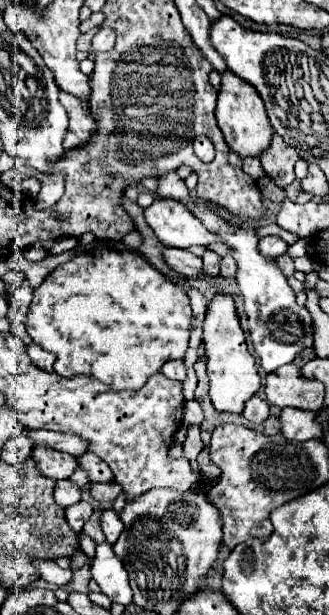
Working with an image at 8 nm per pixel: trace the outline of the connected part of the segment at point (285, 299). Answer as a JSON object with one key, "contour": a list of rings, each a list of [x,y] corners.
{"contour":[[[175,171],[158,177],[158,189],[155,198],[172,198],[183,204],[204,224],[208,231],[219,235],[223,244],[231,248],[231,254],[237,262],[237,284],[243,296],[245,314],[249,320],[249,332],[253,340],[253,348],[261,360],[261,368],[269,374],[295,360],[295,356],[313,344],[313,324],[307,308],[297,306],[295,292],[287,284],[287,278],[279,270],[273,258],[265,258],[259,252],[259,236],[255,228],[239,228],[230,226],[213,211],[189,201],[189,192],[184,179],[179,178]]]}

